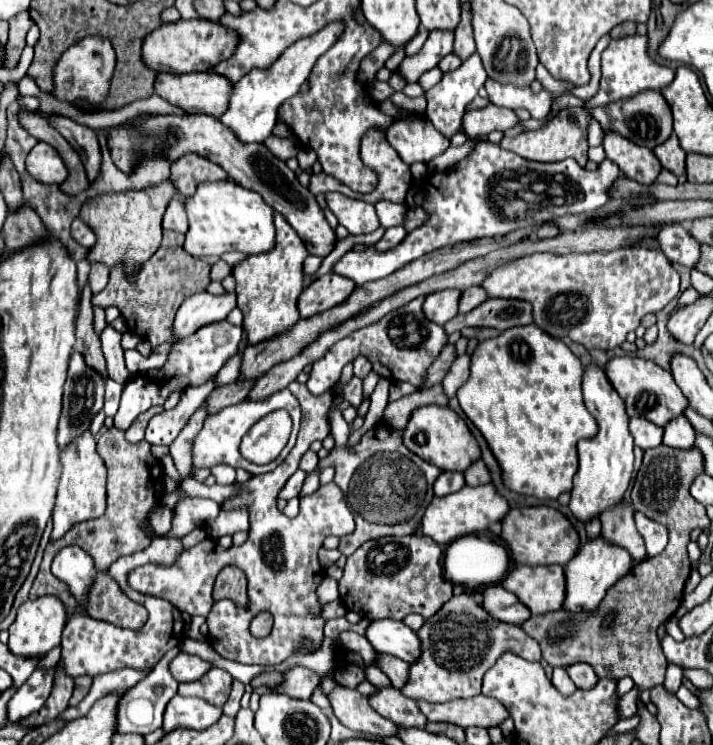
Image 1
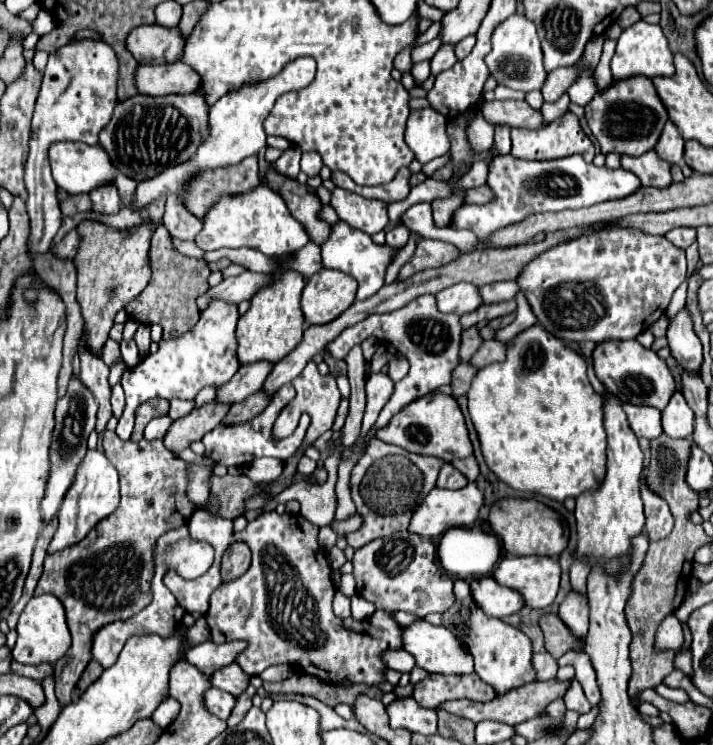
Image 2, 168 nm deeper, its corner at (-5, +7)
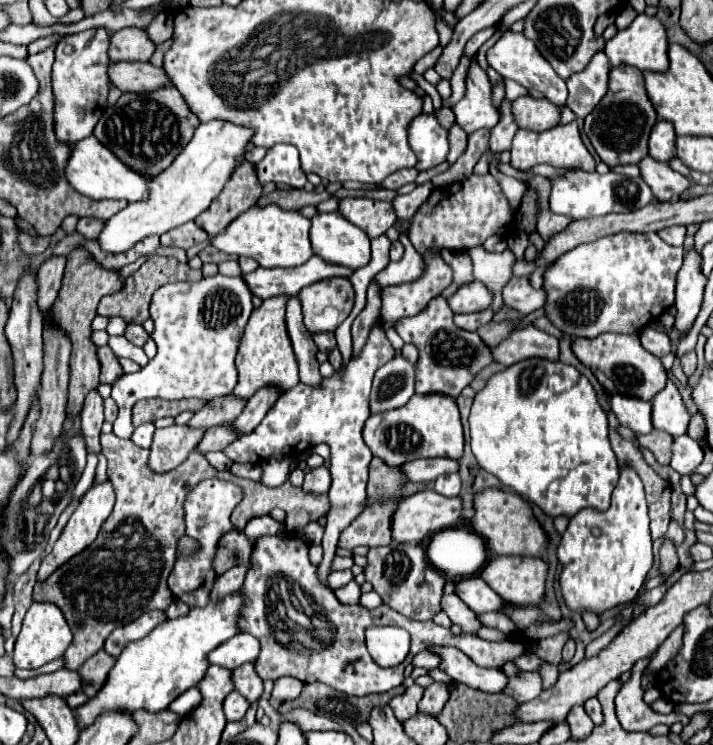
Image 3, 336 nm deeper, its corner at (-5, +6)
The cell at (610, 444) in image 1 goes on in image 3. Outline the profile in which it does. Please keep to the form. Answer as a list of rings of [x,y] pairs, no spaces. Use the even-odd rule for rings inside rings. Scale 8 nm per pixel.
[[[624,463],[620,465],[620,479],[612,493],[610,509],[578,511],[562,535],[558,561],[562,563],[560,587],[566,605],[578,613],[590,609],[598,615],[610,607],[632,601],[652,567],[652,557],[644,487],[636,471]]]

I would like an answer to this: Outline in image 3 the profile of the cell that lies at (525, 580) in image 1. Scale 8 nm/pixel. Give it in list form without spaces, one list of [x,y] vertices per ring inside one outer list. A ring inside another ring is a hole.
[[[494,557],[480,577],[508,603],[538,607],[546,593],[548,563],[536,557]]]

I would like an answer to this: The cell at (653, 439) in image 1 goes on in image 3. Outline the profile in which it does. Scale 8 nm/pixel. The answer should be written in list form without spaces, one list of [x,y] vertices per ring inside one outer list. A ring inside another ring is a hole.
[[[612,395],[610,405],[612,405],[612,411],[616,413],[620,425],[632,429],[636,435],[644,435],[654,429],[650,403],[644,403],[642,399],[624,397],[624,395]]]

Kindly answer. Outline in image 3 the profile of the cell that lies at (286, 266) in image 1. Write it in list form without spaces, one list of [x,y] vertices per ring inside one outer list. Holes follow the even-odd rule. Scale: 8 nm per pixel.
[[[288,295],[272,297],[262,301],[262,305],[252,311],[236,355],[236,369],[238,369],[238,385],[234,389],[236,395],[248,399],[252,393],[256,393],[260,387],[266,385],[278,385],[286,391],[298,383],[298,363],[286,331],[286,315],[284,315],[288,299],[290,299]]]

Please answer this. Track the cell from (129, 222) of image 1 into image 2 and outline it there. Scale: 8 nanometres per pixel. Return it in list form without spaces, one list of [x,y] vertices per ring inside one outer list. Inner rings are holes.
[[[86,220],[78,224],[76,232],[80,234],[80,246],[74,258],[74,266],[78,272],[76,300],[84,318],[84,338],[88,350],[102,356],[102,346],[108,340],[108,332],[114,324],[116,312],[122,310],[130,300],[134,300],[150,280],[148,250],[154,226],[142,224],[132,230],[116,232],[98,222]]]

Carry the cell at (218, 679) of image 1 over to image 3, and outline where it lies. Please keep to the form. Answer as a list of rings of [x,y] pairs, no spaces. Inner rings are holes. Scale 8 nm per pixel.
[[[244,663],[242,667],[236,667],[232,671],[232,683],[234,683],[234,689],[240,695],[244,695],[250,703],[258,701],[262,691],[264,691],[262,689],[262,679],[256,675],[252,663]]]

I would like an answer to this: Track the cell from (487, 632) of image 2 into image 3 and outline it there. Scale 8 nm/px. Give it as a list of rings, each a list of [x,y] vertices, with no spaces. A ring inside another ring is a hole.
[[[444,595],[442,609],[448,611],[450,621],[458,625],[464,635],[476,635],[484,627],[478,619],[478,613],[474,613],[468,605],[464,605],[464,601],[458,599],[456,595]]]

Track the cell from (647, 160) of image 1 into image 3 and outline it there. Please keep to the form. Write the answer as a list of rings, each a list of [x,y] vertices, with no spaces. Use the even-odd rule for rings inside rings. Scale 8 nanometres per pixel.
[[[650,155],[638,163],[638,169],[640,169],[640,177],[652,187],[654,197],[658,197],[660,201],[668,201],[680,195],[688,187],[688,179],[684,175],[670,169],[668,163],[660,163],[652,159]]]

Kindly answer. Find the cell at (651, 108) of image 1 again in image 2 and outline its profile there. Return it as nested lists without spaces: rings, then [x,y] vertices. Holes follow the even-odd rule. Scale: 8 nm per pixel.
[[[632,76],[624,78],[622,82],[612,80],[612,84],[600,90],[586,108],[586,122],[600,144],[600,152],[606,154],[628,154],[640,156],[652,150],[662,134],[662,128],[668,120],[666,108],[660,104],[660,98],[654,90],[654,84],[646,76]]]

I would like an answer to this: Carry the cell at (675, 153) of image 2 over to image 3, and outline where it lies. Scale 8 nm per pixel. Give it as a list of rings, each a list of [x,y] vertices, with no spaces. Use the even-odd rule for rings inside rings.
[[[660,119],[650,135],[650,157],[668,163],[676,157],[676,131],[672,123]]]

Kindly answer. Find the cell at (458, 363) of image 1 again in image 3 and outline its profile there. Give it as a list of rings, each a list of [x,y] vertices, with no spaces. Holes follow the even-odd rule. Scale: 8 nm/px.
[[[528,325],[514,331],[508,339],[504,339],[498,347],[492,349],[492,359],[506,367],[528,357],[544,357],[556,361],[558,339],[536,329],[534,325]]]

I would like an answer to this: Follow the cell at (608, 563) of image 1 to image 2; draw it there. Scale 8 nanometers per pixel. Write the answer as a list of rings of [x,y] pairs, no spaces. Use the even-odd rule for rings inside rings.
[[[572,590],[568,594],[568,598],[560,604],[558,616],[560,616],[560,620],[564,620],[564,624],[568,626],[572,636],[576,636],[578,640],[582,640],[586,636],[586,632],[588,632],[588,602],[584,600],[584,596],[580,596]]]

